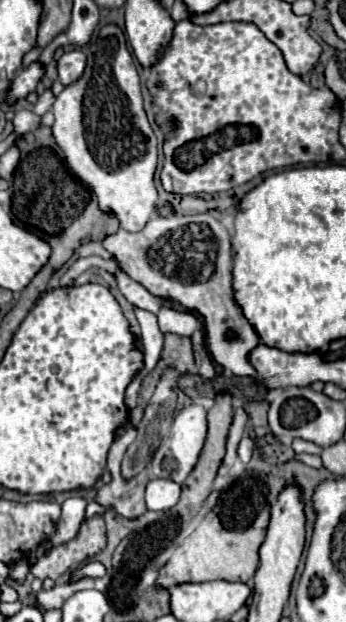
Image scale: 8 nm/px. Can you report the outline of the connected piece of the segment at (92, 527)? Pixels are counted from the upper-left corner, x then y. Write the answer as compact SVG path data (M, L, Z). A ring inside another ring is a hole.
M94 515L90 519L84 519L78 535L72 541L52 547L46 555L40 557L40 561L32 563L30 571L38 579L56 581L62 575L70 573L72 569L88 563L94 555L104 551L104 547L106 547L104 519L100 515Z

